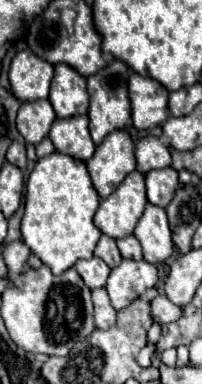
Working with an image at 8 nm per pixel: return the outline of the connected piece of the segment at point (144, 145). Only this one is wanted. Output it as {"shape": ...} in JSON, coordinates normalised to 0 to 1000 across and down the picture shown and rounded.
{"shape":[[[772,354],[693,359],[673,370],[663,401],[673,401],[673,443],[693,453],[733,453],[743,443],[772,443],[772,438],[822,438],[851,422],[822,370]]]}

